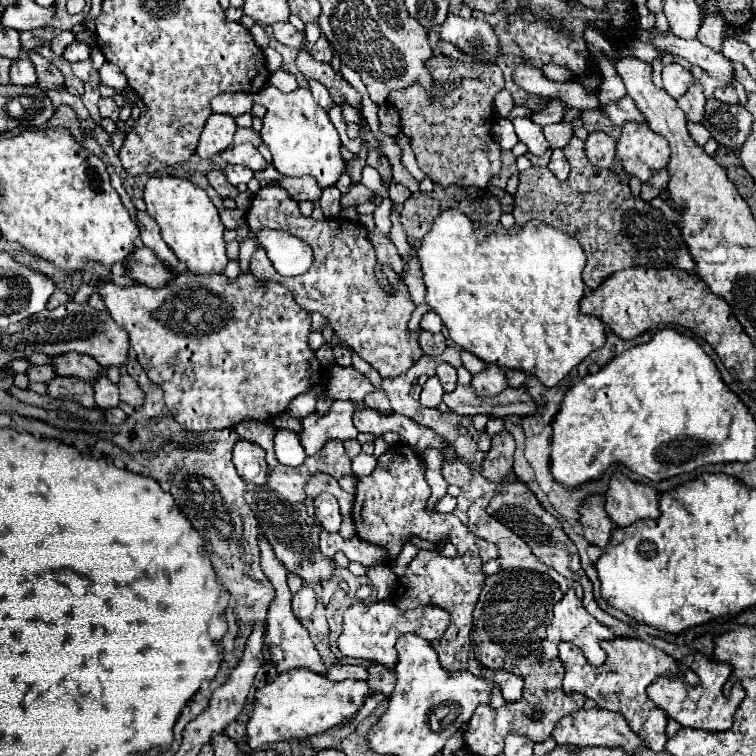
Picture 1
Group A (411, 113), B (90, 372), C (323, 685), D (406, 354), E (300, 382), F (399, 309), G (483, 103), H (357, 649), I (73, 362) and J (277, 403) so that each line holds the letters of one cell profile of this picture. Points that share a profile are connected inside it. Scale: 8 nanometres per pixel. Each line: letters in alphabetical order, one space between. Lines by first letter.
A G
B I
C
D F
E J
H

